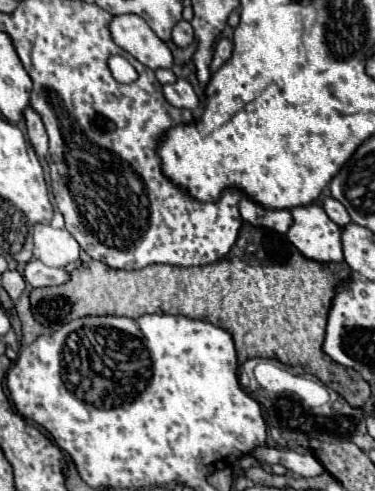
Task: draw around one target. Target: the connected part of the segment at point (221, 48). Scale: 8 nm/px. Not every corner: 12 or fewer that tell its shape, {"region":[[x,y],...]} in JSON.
{"region":[[219,39],[211,61],[217,71],[231,57],[233,43]]}

